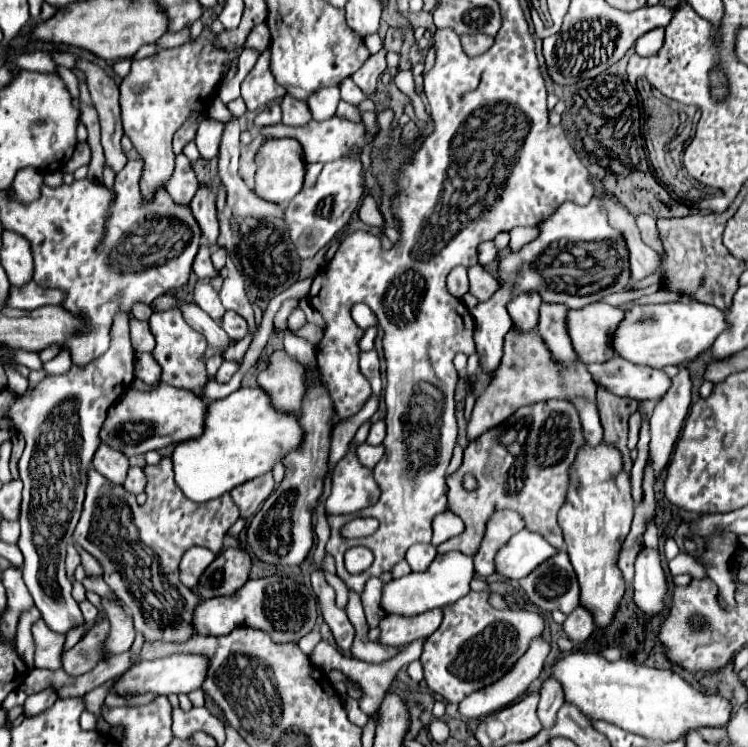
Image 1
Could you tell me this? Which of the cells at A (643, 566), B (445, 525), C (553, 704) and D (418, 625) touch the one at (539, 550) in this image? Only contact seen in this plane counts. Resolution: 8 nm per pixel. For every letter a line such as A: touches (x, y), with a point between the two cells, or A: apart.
A: apart
B: apart
C: apart
D: apart

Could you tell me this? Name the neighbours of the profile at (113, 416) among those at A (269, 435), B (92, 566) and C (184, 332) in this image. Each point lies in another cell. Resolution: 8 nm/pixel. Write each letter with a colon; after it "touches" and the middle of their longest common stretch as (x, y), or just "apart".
A: touches (202, 428)
B: apart
C: touches (182, 388)

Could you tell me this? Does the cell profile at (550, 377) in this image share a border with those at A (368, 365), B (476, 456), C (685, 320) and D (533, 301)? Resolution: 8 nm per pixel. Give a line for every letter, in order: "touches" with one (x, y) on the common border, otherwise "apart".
A: apart
B: touches (516, 410)
C: apart
D: touches (522, 332)

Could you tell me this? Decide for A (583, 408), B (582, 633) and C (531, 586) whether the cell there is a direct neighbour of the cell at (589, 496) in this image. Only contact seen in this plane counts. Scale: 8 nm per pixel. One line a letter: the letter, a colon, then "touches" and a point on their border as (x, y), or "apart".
A: touches (593, 445)
B: touches (591, 612)
C: touches (575, 574)

